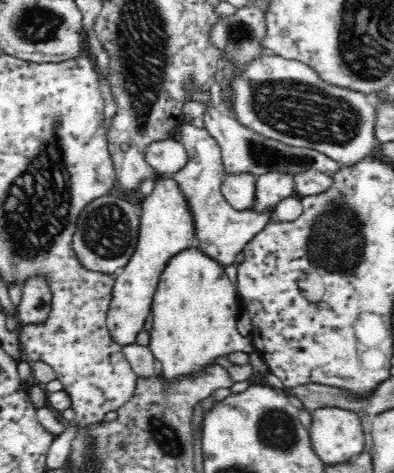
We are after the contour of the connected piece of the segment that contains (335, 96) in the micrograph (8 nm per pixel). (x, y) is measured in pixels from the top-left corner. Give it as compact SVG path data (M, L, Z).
M266 53L262 54L259 58L256 58L246 69L242 72L234 81L233 89L233 115L245 128L251 129L259 135L266 137L267 139L280 141L289 147L308 148L314 149L332 159L338 163L344 163L343 165L354 165L356 161L360 161L362 157L368 155L370 151L373 151L378 145L375 137L375 121L376 121L376 110L370 104L367 98L367 94L360 93L356 89L348 89L346 87L338 87L332 85L327 81L324 81L314 69L309 65L302 63L298 60L286 59L285 57L279 56L278 54Z

